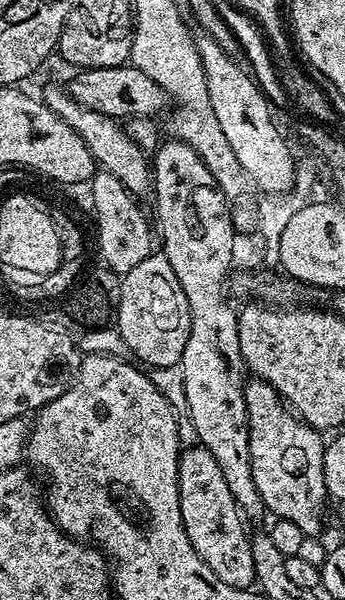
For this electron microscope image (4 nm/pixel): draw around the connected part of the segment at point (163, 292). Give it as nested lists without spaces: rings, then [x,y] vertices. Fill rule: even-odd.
[[[162,252],[151,253],[145,260],[141,260],[141,264],[137,264],[137,268],[122,275],[121,281],[118,283],[117,322],[118,318],[117,329],[123,338],[124,347],[128,351],[131,349],[136,354],[134,357],[140,363],[148,362],[148,364],[143,363],[148,367],[178,367],[185,352],[185,340],[189,340],[191,309],[189,308],[189,300],[181,288],[181,280],[177,280],[177,272],[173,272],[173,264],[169,264],[169,260]]]

